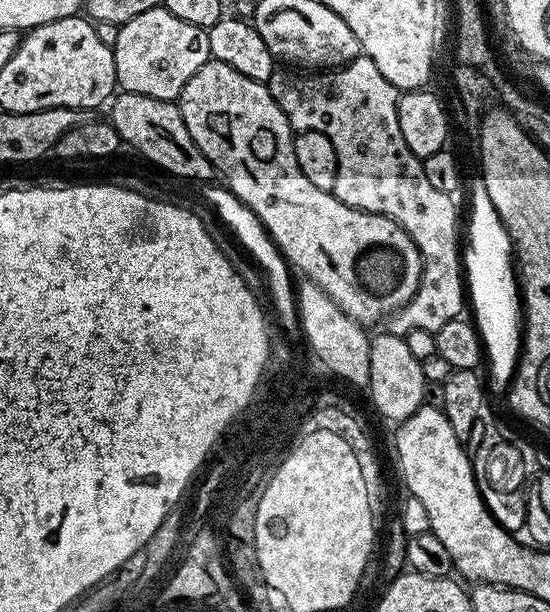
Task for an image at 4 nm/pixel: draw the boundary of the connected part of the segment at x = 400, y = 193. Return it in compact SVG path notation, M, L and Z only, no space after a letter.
M364 54L332 70L275 70L267 87L291 127L295 130L316 130L331 138L331 146L335 146L337 155L333 196L352 208L391 218L407 230L421 252L421 281L417 292L398 312L388 317L387 331L403 337L411 334L411 330L427 330L435 334L442 326L447 326L447 322L462 315L461 307L467 304L467 284L463 279L463 256L459 248L457 252L456 199L431 186L422 157L414 154L403 139L403 130L399 130L398 88L387 82L387 78L379 74L379 66L375 66L373 59Z

